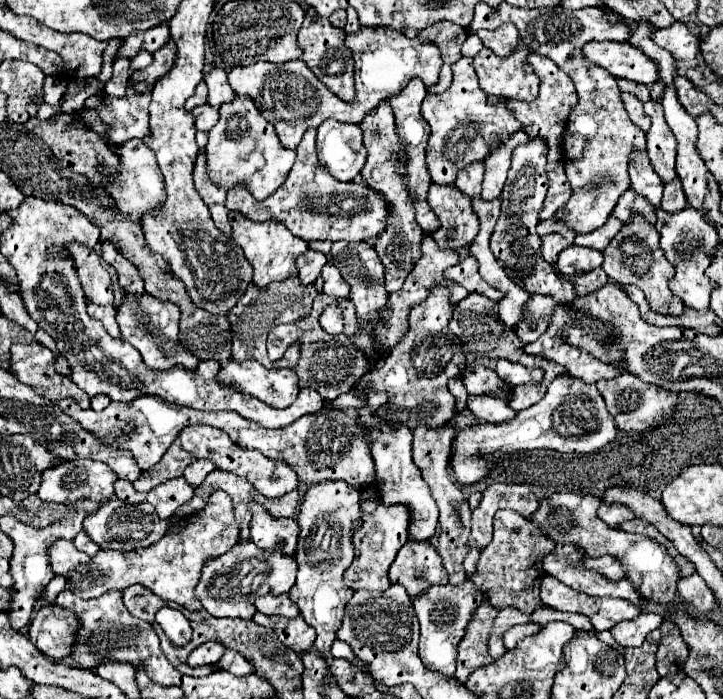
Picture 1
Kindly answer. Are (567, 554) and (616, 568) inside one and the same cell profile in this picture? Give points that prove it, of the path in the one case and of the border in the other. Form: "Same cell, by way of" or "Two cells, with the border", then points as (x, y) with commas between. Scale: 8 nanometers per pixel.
Two cells, with the border (585, 558), (582, 559), (582, 567), (589, 568), (589, 570), (592, 571), (597, 571), (600, 575), (605, 576), (605, 578), (607, 579), (623, 578)

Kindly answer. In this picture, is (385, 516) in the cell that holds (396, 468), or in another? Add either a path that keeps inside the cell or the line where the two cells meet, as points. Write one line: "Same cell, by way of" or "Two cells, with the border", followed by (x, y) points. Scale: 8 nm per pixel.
Two cells, with the border (375, 487), (379, 491), (382, 501), (387, 506), (394, 506), (395, 504), (405, 505), (410, 510), (409, 538)

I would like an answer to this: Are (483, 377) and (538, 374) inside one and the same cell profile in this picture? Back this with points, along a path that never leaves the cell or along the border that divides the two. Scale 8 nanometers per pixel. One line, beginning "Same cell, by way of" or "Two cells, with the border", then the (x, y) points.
Two cells, with the border (496, 370), (498, 377), (501, 377), (504, 380), (504, 383), (506, 383), (506, 385), (509, 385), (512, 389)

